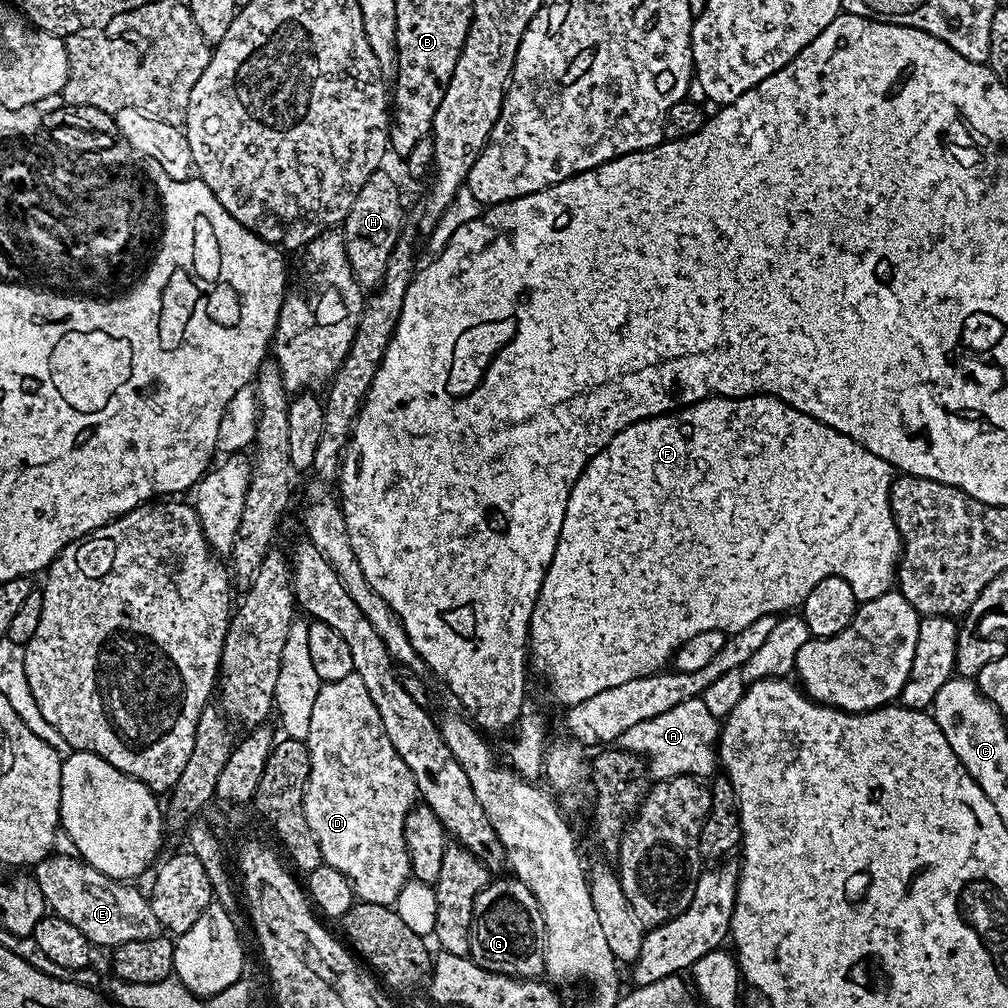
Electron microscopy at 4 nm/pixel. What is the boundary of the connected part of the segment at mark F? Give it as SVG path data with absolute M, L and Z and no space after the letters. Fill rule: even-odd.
M757 394L754 396L742 396L739 398L729 398L718 396L700 401L699 404L690 404L673 410L662 416L651 416L649 420L639 420L637 424L626 426L618 433L609 444L588 461L584 467L584 472L574 482L570 490L570 498L566 502L566 514L562 518L562 530L558 538L558 546L554 550L554 558L546 570L546 578L542 582L542 590L536 599L536 605L532 611L532 621L528 627L528 643L530 645L530 664L536 667L536 672L548 683L548 692L563 706L571 706L578 702L586 702L586 698L594 698L594 694L602 694L602 690L610 690L610 686L622 686L622 682L630 682L639 676L652 676L655 672L661 671L664 664L673 659L676 649L682 647L694 634L702 634L702 630L718 630L725 634L731 634L750 626L750 622L758 622L758 618L773 614L784 614L789 610L796 610L803 605L804 600L822 582L822 578L837 576L846 582L850 582L850 590L854 590L857 601L873 600L882 594L886 594L894 584L896 579L896 565L902 551L902 541L900 532L896 529L896 523L892 517L892 507L890 506L890 490L894 479L894 469L885 460L878 458L878 454L870 454L856 440L851 440L846 434L810 418L810 414L802 414L802 410L792 408L786 402L782 402L776 396L767 394Z

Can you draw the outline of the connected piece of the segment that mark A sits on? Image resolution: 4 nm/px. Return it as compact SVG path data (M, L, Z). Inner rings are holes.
M695 696L690 702L678 702L674 710L658 714L658 718L646 718L638 726L630 726L618 741L625 752L632 752L646 761L647 771L653 781L669 780L675 776L693 778L711 777L718 768L718 741L721 721L706 710L703 698Z

